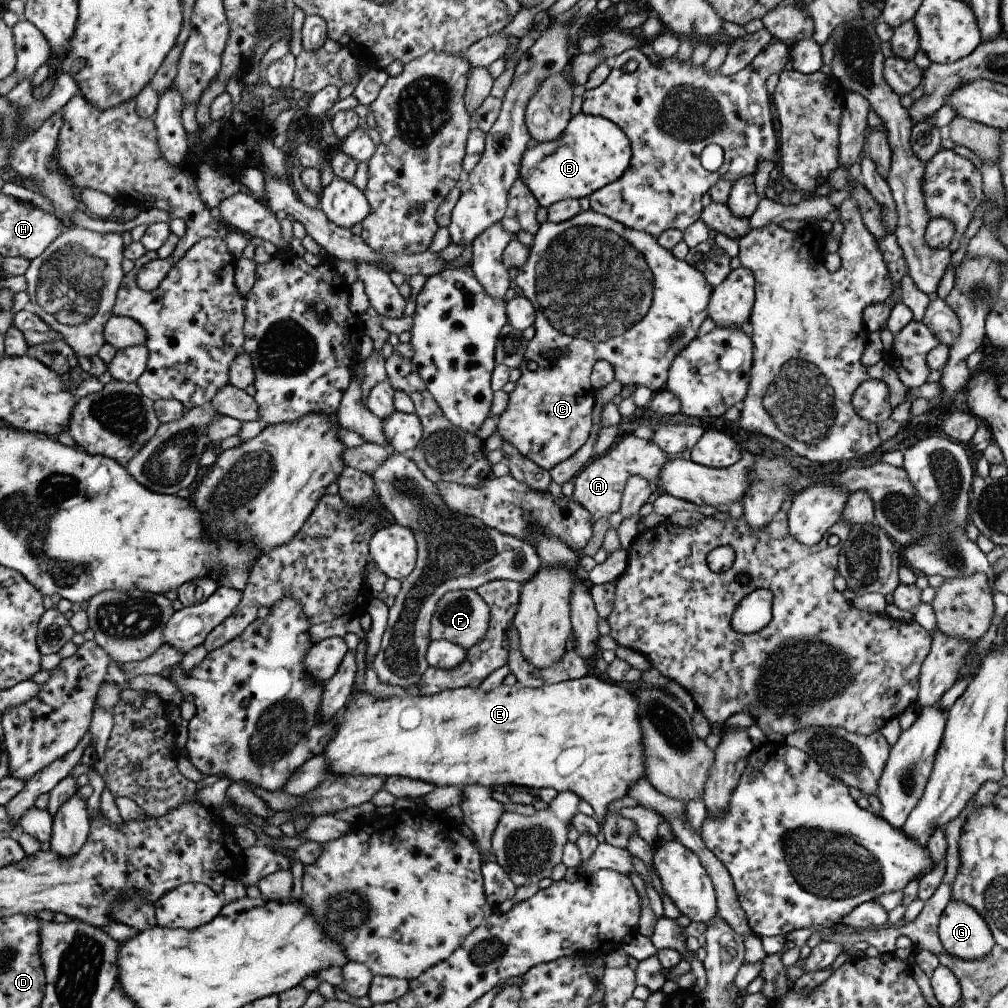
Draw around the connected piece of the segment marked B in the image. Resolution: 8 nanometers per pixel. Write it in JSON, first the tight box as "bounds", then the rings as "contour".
{"bounds":[520,112,632,208],"contour":[[[582,112],[574,115],[564,134],[555,141],[533,144],[525,150],[521,160],[520,180],[532,191],[539,206],[548,208],[564,199],[579,199],[618,180],[628,170],[632,160],[632,149],[626,133],[612,121],[604,117],[587,115]]]}

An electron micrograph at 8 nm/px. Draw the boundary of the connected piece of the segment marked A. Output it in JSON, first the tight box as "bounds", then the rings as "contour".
{"bounds":[570,435,671,520],"contour":[[[626,435],[625,439],[618,442],[612,449],[600,451],[598,457],[594,457],[592,461],[584,467],[573,480],[574,490],[570,499],[579,502],[590,512],[593,520],[599,518],[609,518],[611,514],[618,513],[622,503],[621,495],[624,492],[627,480],[634,475],[640,475],[645,478],[650,486],[654,486],[655,494],[664,493],[659,488],[657,482],[660,469],[668,459],[671,459],[668,453],[665,453],[656,443],[650,439],[639,439],[634,435]]]}

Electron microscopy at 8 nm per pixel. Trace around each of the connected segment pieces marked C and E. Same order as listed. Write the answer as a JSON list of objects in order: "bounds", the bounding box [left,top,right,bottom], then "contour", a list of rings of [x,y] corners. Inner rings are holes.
[{"bounds":[496,210,713,471],"contour":[[[592,210],[582,211],[574,218],[566,222],[553,223],[546,221],[539,226],[534,235],[534,244],[529,247],[530,256],[525,265],[514,271],[512,277],[513,286],[519,286],[524,291],[524,297],[528,298],[536,309],[535,335],[528,343],[527,351],[519,366],[521,375],[515,382],[514,390],[509,394],[509,401],[504,412],[496,418],[497,432],[506,439],[512,446],[515,446],[520,454],[549,471],[563,460],[570,458],[575,452],[590,440],[592,430],[592,411],[596,402],[597,390],[591,385],[591,374],[593,364],[596,361],[609,362],[615,370],[615,378],[623,386],[635,386],[649,388],[653,393],[665,388],[667,374],[672,359],[684,347],[697,337],[700,324],[709,317],[708,305],[710,295],[713,293],[713,286],[706,280],[704,273],[688,262],[677,259],[669,250],[666,250],[657,241],[657,237],[651,234],[629,229],[627,226],[596,213]],[[549,351],[559,351],[557,357],[548,357]]]},{"bounds":[320,675,645,823],"contour":[[[586,675],[580,679],[562,681],[556,684],[542,685],[541,687],[525,687],[520,684],[513,686],[500,685],[498,688],[484,692],[479,688],[460,687],[448,689],[433,695],[413,695],[389,699],[375,699],[368,692],[362,692],[359,697],[351,702],[348,711],[343,715],[338,715],[337,733],[326,743],[325,750],[320,754],[325,756],[325,761],[329,762],[329,774],[346,777],[356,774],[362,776],[406,776],[414,780],[424,780],[432,782],[436,787],[466,786],[466,784],[482,784],[482,786],[493,787],[496,784],[510,784],[510,786],[522,786],[522,788],[554,788],[558,793],[572,791],[582,800],[586,800],[594,809],[597,821],[603,823],[607,806],[610,802],[627,796],[629,788],[637,783],[643,776],[645,778],[645,748],[643,745],[643,730],[639,721],[640,708],[636,695],[632,690],[628,690],[625,685],[617,685],[609,679],[597,677],[597,675]]]}]

